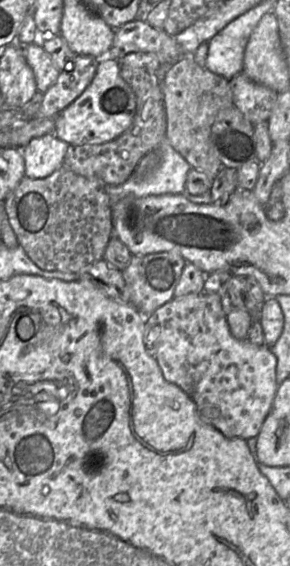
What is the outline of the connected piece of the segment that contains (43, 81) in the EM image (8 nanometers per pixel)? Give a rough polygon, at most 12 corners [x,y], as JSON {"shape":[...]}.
{"shape":[[34,43],[23,45],[37,91],[55,84],[60,71]]}

